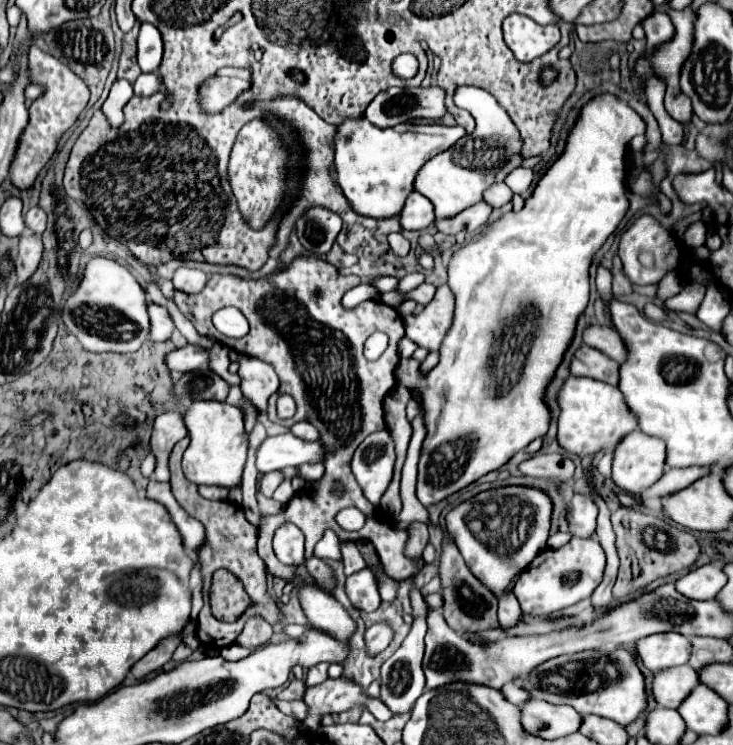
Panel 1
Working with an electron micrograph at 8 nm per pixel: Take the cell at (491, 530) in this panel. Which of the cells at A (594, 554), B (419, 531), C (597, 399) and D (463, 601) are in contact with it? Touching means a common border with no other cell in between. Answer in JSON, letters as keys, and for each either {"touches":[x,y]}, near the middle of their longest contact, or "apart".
{"A":{"touches":[528,565]},"B":"apart","C":"apart","D":{"touches":[467,566]}}

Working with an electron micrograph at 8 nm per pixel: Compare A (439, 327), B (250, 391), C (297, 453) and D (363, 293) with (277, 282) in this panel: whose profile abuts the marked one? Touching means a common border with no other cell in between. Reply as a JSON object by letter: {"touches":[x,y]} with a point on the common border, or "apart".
{"A":{"touches":[403,326]},"B":{"touches":[264,362]},"C":{"touches":[325,449]},"D":{"touches":[353,306]}}

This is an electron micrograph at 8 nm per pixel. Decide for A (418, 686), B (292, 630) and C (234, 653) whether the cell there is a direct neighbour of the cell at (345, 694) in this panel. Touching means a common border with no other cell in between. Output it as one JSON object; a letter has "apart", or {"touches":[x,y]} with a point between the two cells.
{"A":{"touches":[386,706]},"B":"apart","C":"apart"}

